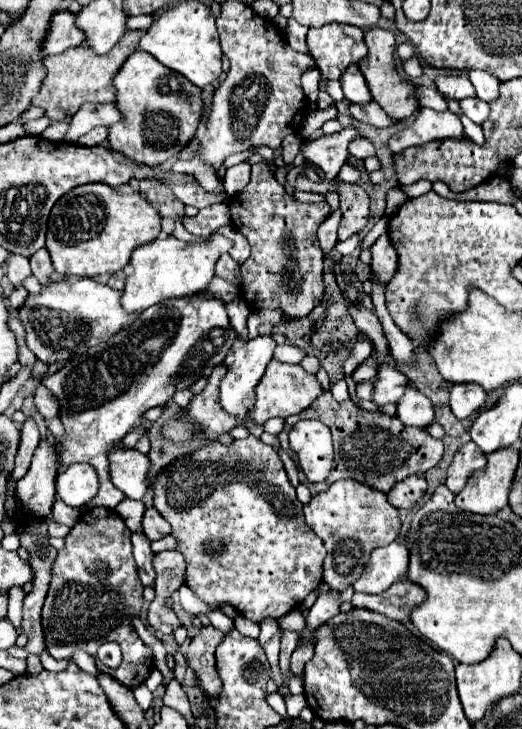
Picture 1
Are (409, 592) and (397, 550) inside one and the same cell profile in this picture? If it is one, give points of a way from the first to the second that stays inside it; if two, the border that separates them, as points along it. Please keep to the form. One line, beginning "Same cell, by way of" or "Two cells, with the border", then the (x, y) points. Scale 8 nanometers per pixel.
Two cells, with the border (354, 592), (380, 594), (389, 588), (391, 584), (397, 582), (397, 580), (407, 577)

